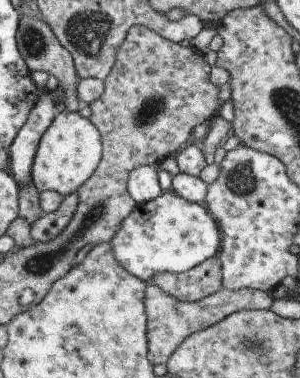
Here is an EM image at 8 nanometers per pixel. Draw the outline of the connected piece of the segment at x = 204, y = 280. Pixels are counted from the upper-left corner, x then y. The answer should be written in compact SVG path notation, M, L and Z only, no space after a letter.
M217 256L202 261L182 273L156 273L149 283L180 302L196 302L221 289L221 271Z

